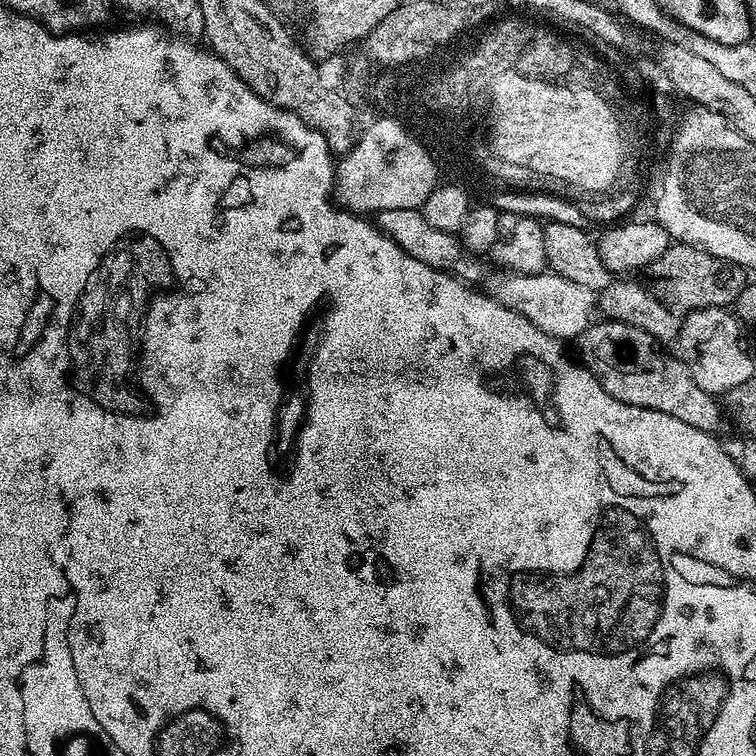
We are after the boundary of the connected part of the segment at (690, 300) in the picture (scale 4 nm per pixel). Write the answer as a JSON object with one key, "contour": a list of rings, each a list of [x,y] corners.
{"contour":[[[682,242],[671,243],[654,262],[648,265],[647,275],[656,280],[676,282],[675,305],[684,312],[693,309],[722,308],[733,305],[748,283],[747,269]]]}

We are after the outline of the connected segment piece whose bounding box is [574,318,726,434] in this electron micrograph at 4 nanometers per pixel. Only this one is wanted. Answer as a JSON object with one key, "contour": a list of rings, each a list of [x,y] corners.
{"contour":[[[607,318],[601,321],[601,324],[600,321],[594,322],[574,337],[574,345],[579,363],[598,378],[606,394],[630,406],[670,414],[670,418],[678,418],[678,422],[686,422],[703,432],[719,433],[719,428],[726,421],[721,401],[698,386],[692,371],[676,355],[661,347],[654,337],[638,326]]]}

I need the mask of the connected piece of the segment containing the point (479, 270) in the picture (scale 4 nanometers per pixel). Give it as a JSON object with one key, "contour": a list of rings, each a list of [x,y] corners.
{"contour":[[[421,209],[377,212],[374,223],[395,244],[402,246],[402,250],[410,254],[410,258],[418,258],[418,262],[426,262],[426,266],[436,268],[440,272],[451,272],[465,284],[476,286],[479,285],[480,279],[480,283],[485,279],[486,271],[484,272],[484,264],[480,261],[483,259],[477,253],[470,251],[457,233],[438,230],[438,226],[430,226],[430,222],[426,222]]]}

